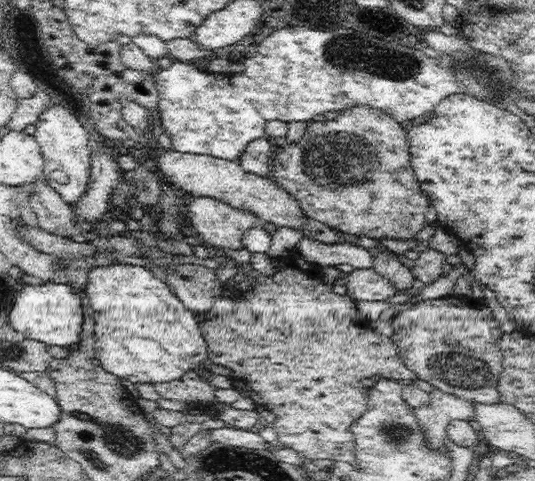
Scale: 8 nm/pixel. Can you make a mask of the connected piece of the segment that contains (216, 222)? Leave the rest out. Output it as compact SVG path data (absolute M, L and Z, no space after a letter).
M196 197L186 208L185 217L189 217L191 225L208 246L218 250L243 249L242 237L246 231L258 225L259 218L250 211L239 211L226 203L211 197Z

